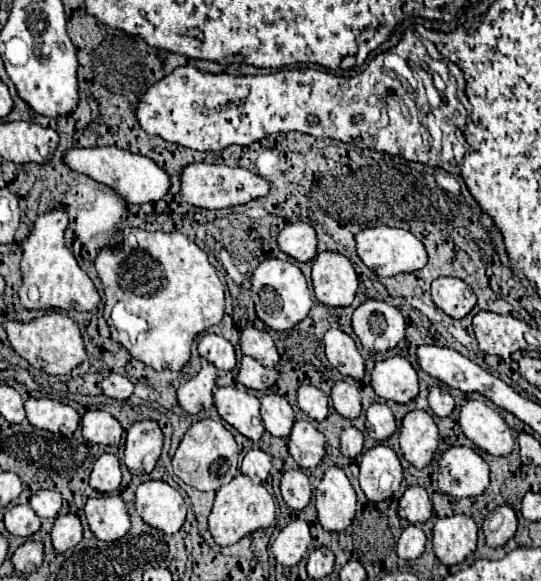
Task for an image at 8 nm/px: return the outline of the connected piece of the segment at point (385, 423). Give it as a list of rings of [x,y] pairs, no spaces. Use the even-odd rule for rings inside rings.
[[[373,403],[367,409],[367,425],[377,441],[387,441],[395,433],[395,417],[385,403]]]

